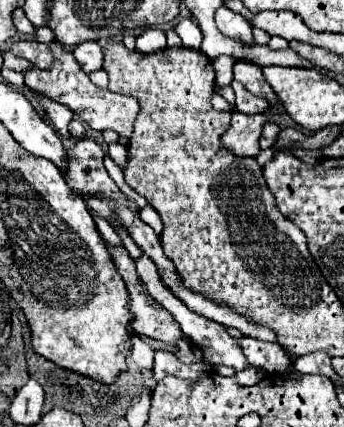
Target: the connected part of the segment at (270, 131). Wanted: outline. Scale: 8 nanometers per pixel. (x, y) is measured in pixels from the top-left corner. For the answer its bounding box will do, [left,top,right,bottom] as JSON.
[260,123,280,149]

